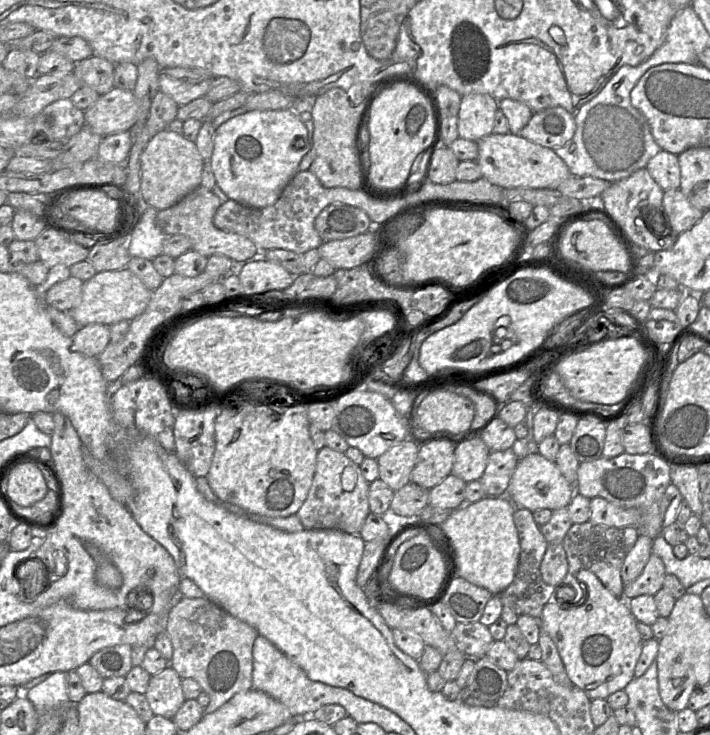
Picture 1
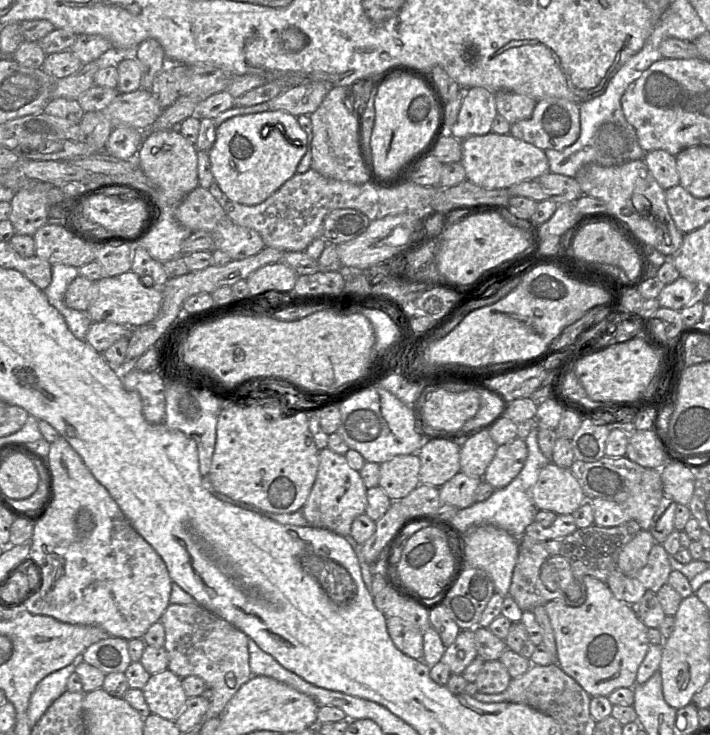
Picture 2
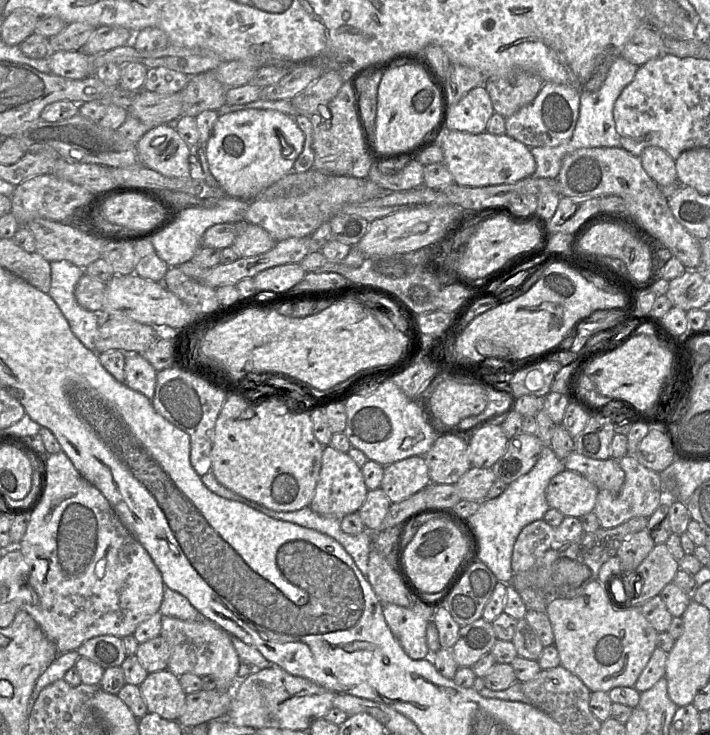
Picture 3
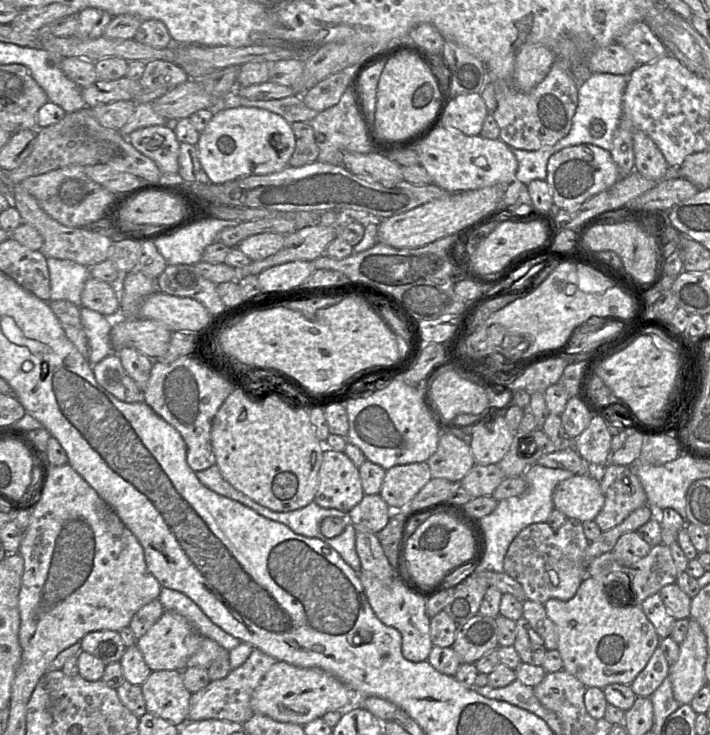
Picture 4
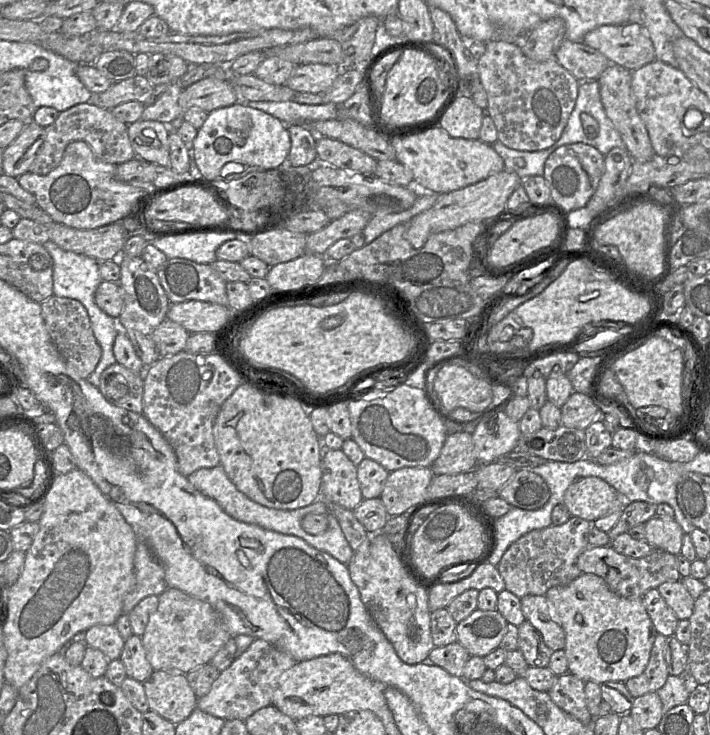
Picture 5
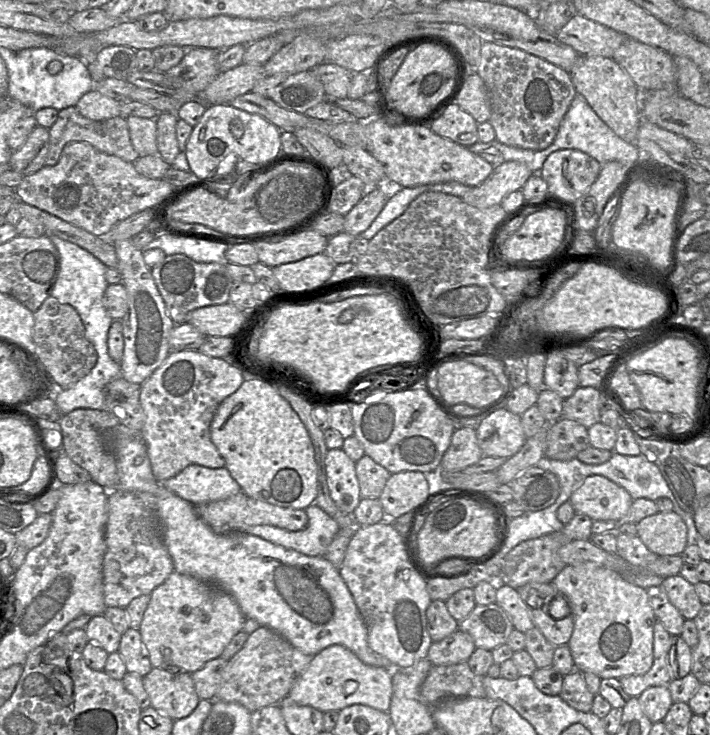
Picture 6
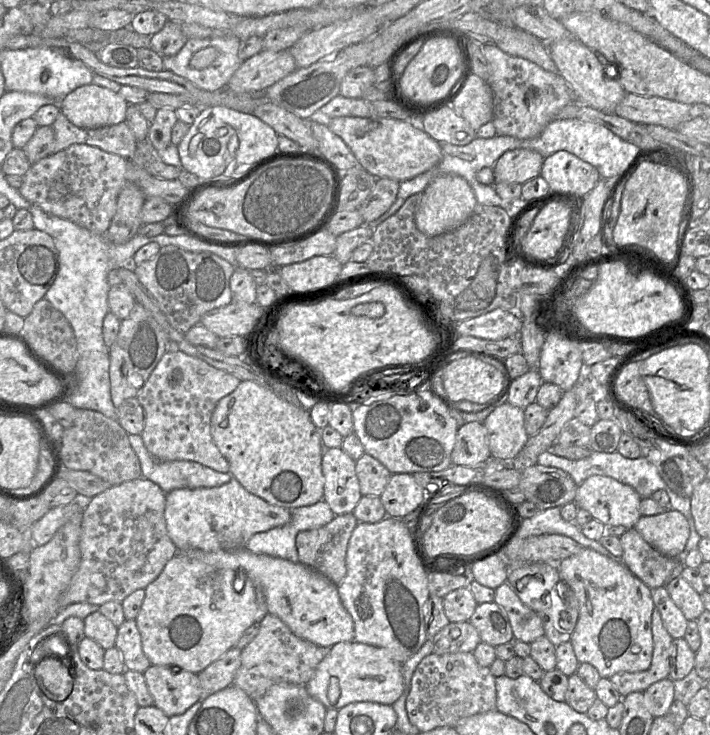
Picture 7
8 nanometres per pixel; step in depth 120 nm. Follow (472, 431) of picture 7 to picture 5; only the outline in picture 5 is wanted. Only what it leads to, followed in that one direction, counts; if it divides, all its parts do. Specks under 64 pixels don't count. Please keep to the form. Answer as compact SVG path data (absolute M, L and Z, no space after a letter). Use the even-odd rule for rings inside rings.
M462 431L447 435L440 455L430 468L436 476L465 473L477 467L478 459L472 434Z

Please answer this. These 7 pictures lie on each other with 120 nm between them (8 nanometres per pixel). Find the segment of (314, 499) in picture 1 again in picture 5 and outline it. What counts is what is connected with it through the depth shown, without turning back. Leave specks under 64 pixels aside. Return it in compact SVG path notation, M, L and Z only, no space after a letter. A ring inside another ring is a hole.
M341 449L323 452L321 498L351 511L363 500L357 467Z

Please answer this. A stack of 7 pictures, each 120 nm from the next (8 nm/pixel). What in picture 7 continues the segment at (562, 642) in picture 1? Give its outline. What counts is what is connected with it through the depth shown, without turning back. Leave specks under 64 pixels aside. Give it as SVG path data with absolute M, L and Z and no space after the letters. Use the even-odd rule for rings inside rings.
M581 548L575 555L560 561L557 568L560 580L571 587L579 603L578 620L570 639L578 662L595 667L601 678L648 669L653 654L652 613L655 605L652 589L633 575L621 559L610 559L589 548Z

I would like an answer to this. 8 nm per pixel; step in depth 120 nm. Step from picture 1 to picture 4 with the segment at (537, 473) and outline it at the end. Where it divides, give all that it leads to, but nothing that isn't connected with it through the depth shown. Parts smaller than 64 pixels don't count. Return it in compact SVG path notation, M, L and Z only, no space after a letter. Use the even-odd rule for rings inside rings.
M597 470L594 474L575 474L560 482L553 491L554 509L558 509L568 518L577 519L582 523L594 520L605 503L605 497L596 477Z

